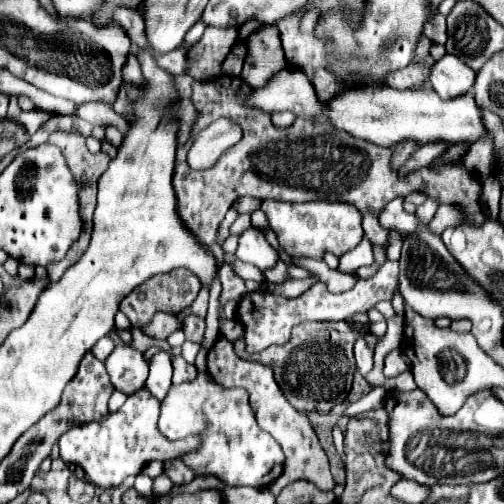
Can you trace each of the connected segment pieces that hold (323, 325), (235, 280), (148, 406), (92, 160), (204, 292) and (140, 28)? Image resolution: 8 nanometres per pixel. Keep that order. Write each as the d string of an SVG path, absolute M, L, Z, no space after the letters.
M306 321L292 329L292 337L286 345L272 345L266 351L248 355L244 339L238 339L234 343L234 349L242 359L252 359L270 365L284 395L298 411L314 409L318 413L328 413L350 393L352 375L356 369L354 341L358 335L360 333L344 321Z
M224 263L224 267L220 267L218 279L222 283L222 293L220 293L220 323L222 323L224 321L224 313L222 313L224 305L230 300L240 301L248 291L246 291L244 281L234 273L232 265L228 265L228 263Z
M142 387L106 419L84 423L66 431L60 437L60 457L70 463L80 463L90 481L100 489L114 489L126 477L138 475L152 459L170 461L184 455L184 451L194 451L200 447L200 435L192 435L186 441L168 441L164 435L160 435L156 427L158 405L158 399L146 387Z
M54 131L48 141L62 149L68 167L72 167L72 173L80 183L84 179L96 183L110 163L110 157L104 151L90 153L86 147L86 137L78 131Z
M202 287L200 293L198 293L192 307L188 307L184 313L178 315L178 319L184 319L186 315L200 315L200 317L206 317L209 301L209 287Z
M116 7L116 11L112 11L112 15L126 29L126 33L130 35L132 45L129 57L134 55L134 57L138 58L138 51L148 50L145 23L140 11L132 9L132 7Z

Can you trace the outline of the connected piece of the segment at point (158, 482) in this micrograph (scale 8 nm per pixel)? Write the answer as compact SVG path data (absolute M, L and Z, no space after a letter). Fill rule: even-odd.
M164 473L154 479L153 491L157 495L163 495L164 493L168 493L172 487L172 481Z

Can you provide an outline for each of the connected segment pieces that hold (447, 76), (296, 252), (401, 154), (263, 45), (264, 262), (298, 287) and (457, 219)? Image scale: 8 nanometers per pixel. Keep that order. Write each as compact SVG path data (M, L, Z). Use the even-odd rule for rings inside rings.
M446 53L440 61L434 63L430 83L442 99L452 99L468 93L474 85L474 77L476 77L476 71L472 71L470 67L464 67L464 63L456 59L456 55Z
M262 201L260 209L266 213L272 231L276 233L278 245L292 257L312 257L324 259L326 253L344 255L352 247L356 247L362 237L362 213L352 207L350 203L326 203L326 201L312 201L312 203L288 203L288 201Z
M404 141L404 143L398 143L396 145L396 149L394 149L394 159L392 159L392 165L396 167L396 169L400 169L404 163L406 163L406 159L416 151L416 143L412 143L412 141Z
M264 25L248 37L248 62L243 64L241 79L253 88L268 85L276 71L286 67L284 49L276 25Z
M246 229L242 235L240 235L240 243L238 243L238 249L236 249L236 257L244 263L252 263L256 265L258 269L262 271L268 271L268 269L274 269L276 263L280 261L280 253L278 249L274 249L266 237L256 231L256 229Z
M304 279L304 281L284 281L284 283L266 283L262 289L272 291L276 295L284 295L284 297L298 297L302 295L308 287L312 287L316 283L316 279Z
M442 204L430 221L429 228L437 235L440 235L446 228L463 224L463 221L463 213L459 206Z

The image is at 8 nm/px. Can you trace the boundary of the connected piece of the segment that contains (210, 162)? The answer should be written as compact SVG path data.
M220 117L210 127L206 127L196 135L194 145L187 154L187 163L194 170L209 169L240 139L242 139L242 127L228 117Z

